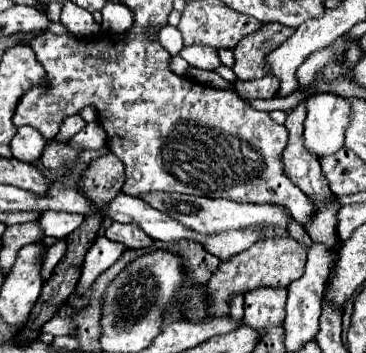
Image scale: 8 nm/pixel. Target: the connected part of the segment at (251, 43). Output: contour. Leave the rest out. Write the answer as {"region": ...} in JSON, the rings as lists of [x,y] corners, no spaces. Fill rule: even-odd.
{"region":[[[266,23],[262,25],[256,33],[246,35],[236,47],[234,47],[234,73],[238,75],[240,81],[248,79],[260,79],[266,75],[266,53],[272,53],[282,41],[286,41],[294,29],[278,23]]]}

